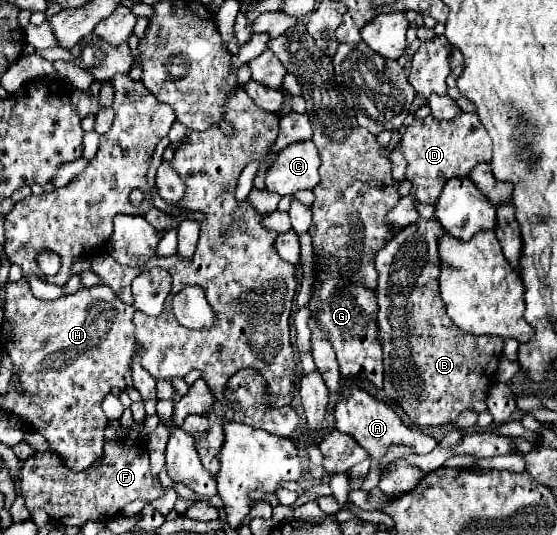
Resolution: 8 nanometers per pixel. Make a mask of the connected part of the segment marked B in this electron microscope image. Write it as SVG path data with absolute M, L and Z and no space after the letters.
M423 220L409 224L403 232L395 234L383 250L379 250L375 258L375 268L379 272L377 278L377 326L379 340L383 344L383 364L385 364L385 384L383 394L387 402L395 408L401 420L409 428L419 428L429 432L433 428L441 428L453 424L459 414L467 408L475 412L487 410L487 394L495 384L495 374L499 366L499 356L503 352L503 342L499 336L471 336L461 332L445 314L445 306L439 296L439 252L437 238L441 234L441 224L435 220Z

